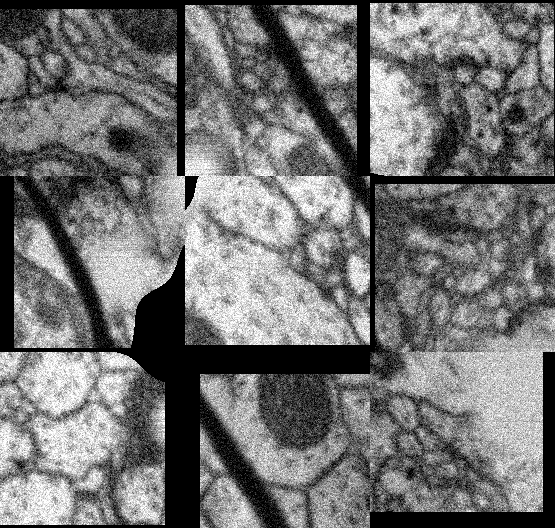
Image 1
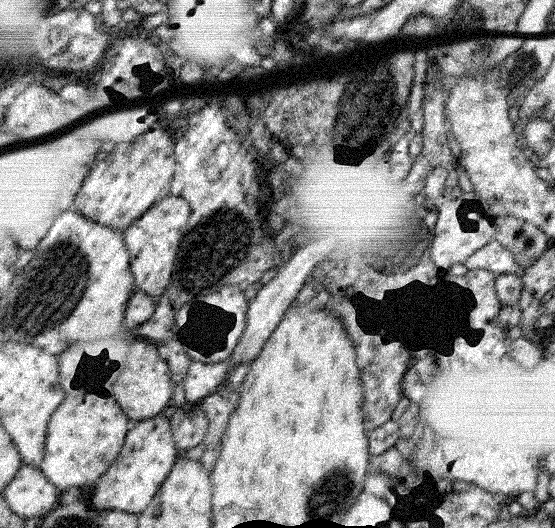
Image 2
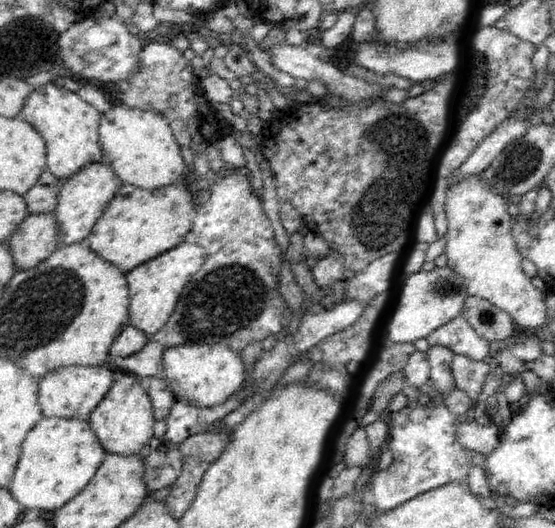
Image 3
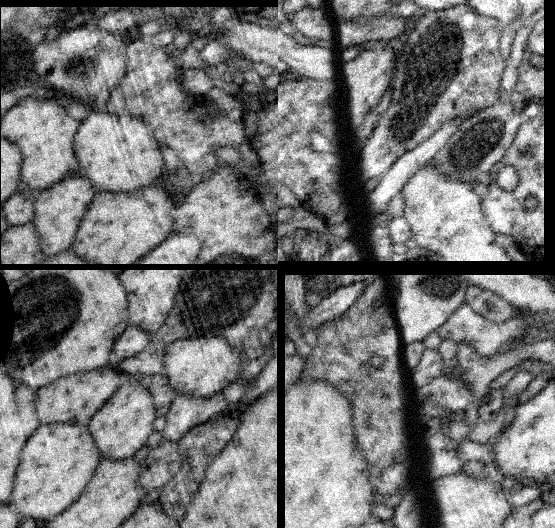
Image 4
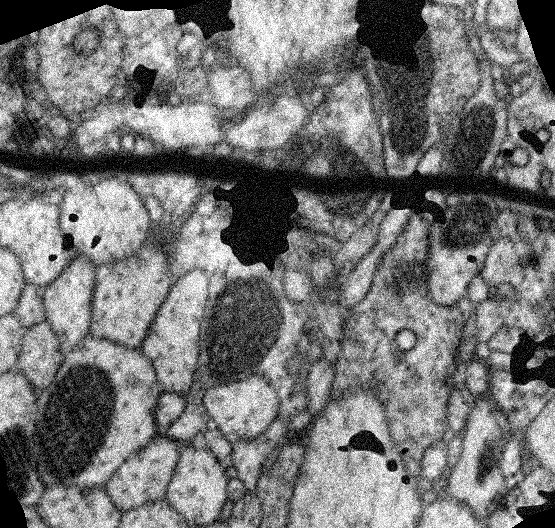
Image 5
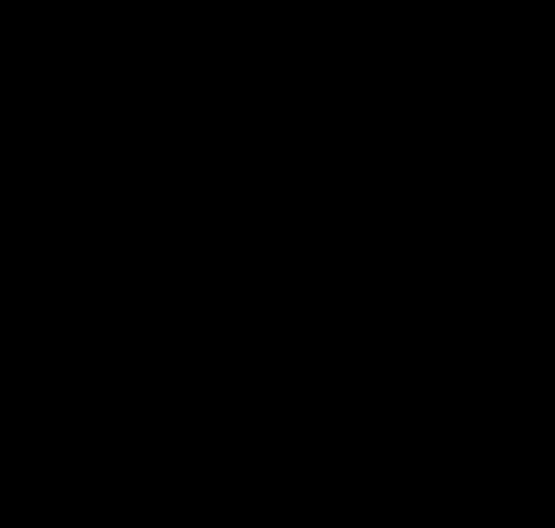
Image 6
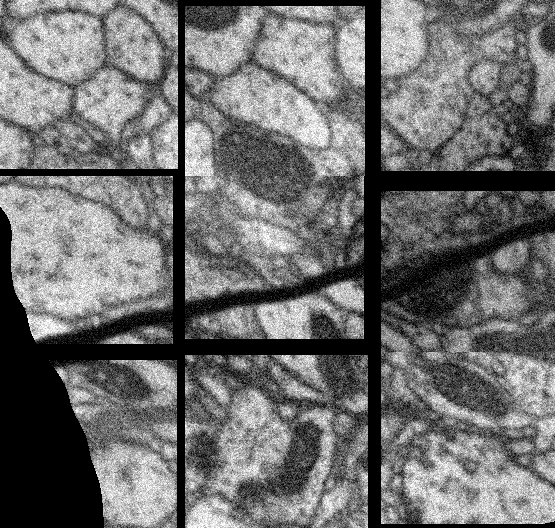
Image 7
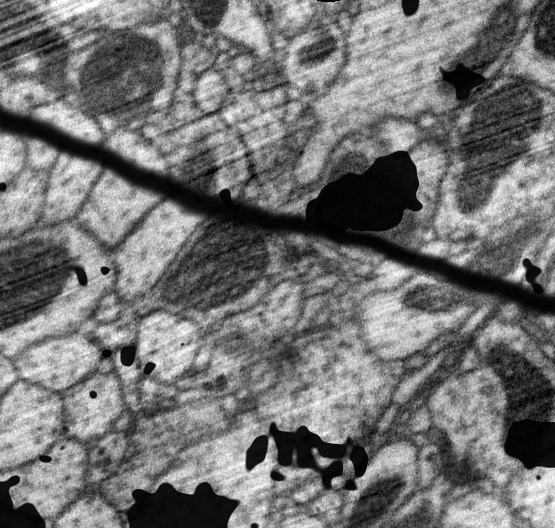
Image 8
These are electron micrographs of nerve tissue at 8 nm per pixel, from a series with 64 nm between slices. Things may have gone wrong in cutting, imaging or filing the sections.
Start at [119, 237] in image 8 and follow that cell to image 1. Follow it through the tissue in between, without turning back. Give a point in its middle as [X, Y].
[346, 518]

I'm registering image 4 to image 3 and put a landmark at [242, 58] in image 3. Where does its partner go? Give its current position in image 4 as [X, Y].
[223, 48]

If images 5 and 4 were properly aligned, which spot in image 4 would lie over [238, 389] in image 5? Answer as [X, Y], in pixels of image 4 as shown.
[201, 348]

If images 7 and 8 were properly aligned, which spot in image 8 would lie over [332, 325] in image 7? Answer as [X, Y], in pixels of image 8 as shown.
[429, 286]

